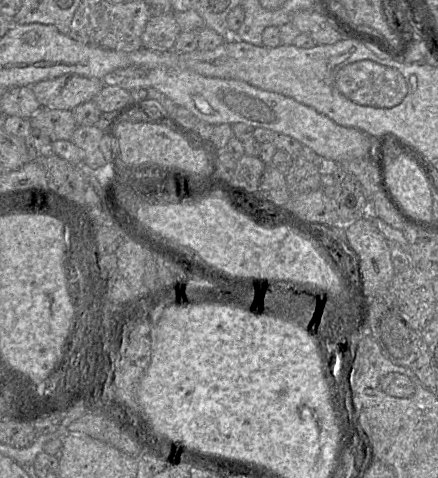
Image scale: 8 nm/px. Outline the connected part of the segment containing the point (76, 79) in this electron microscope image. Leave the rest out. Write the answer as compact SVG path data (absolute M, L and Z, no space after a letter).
M62 75L54 79L40 81L32 90L42 108L72 111L78 105L91 101L104 87L106 80L78 75Z

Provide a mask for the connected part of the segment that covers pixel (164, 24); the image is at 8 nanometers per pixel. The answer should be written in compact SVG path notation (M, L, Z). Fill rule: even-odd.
M174 12L152 16L142 34L142 47L159 52L173 50L181 29L174 18Z

